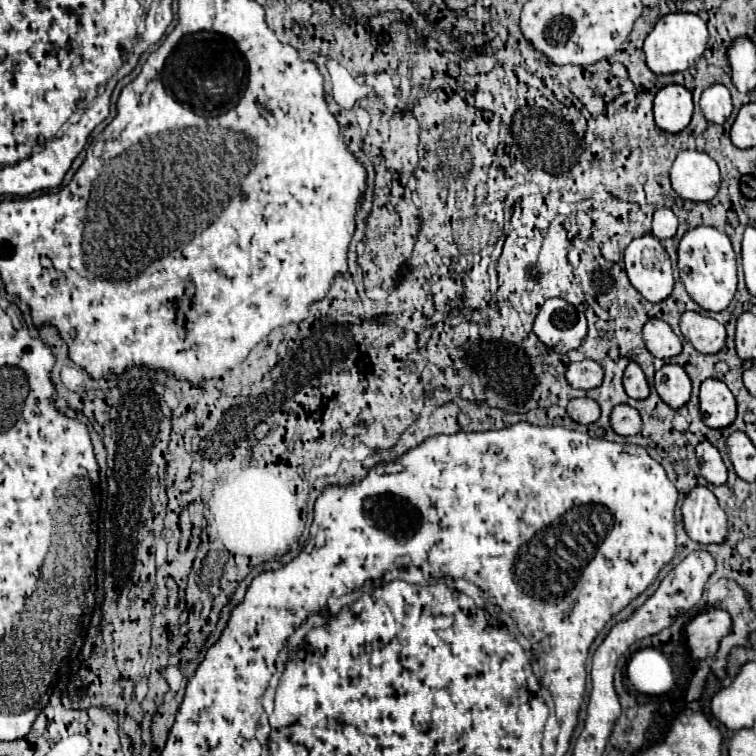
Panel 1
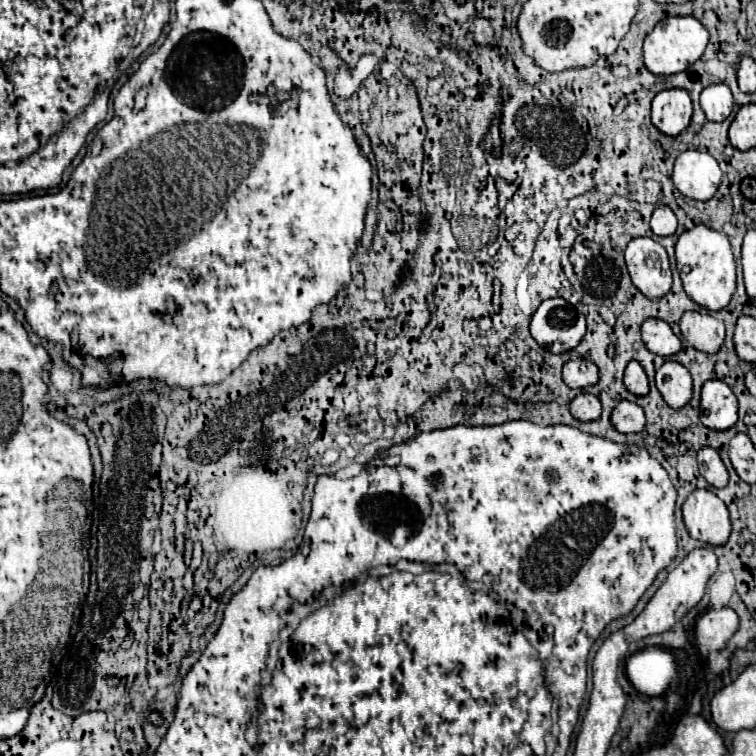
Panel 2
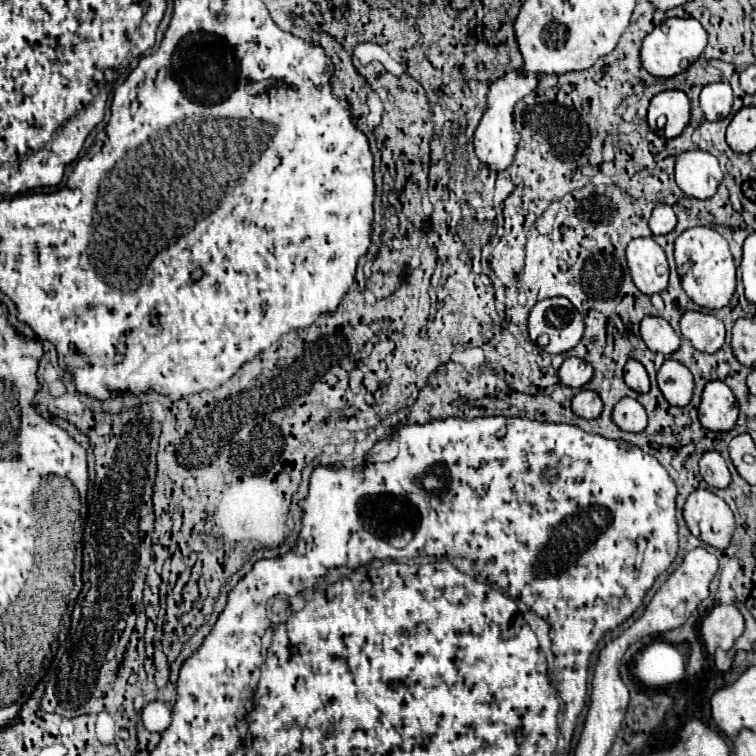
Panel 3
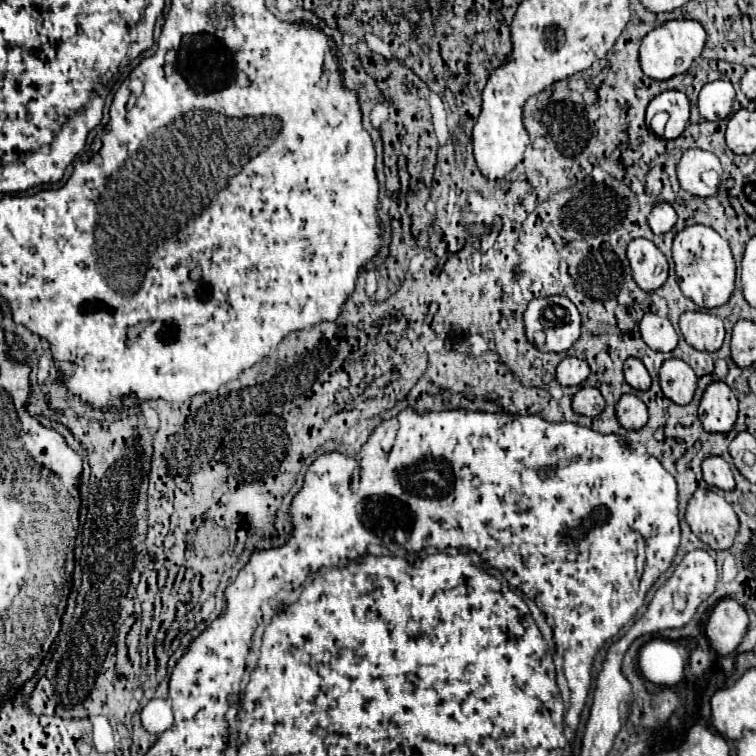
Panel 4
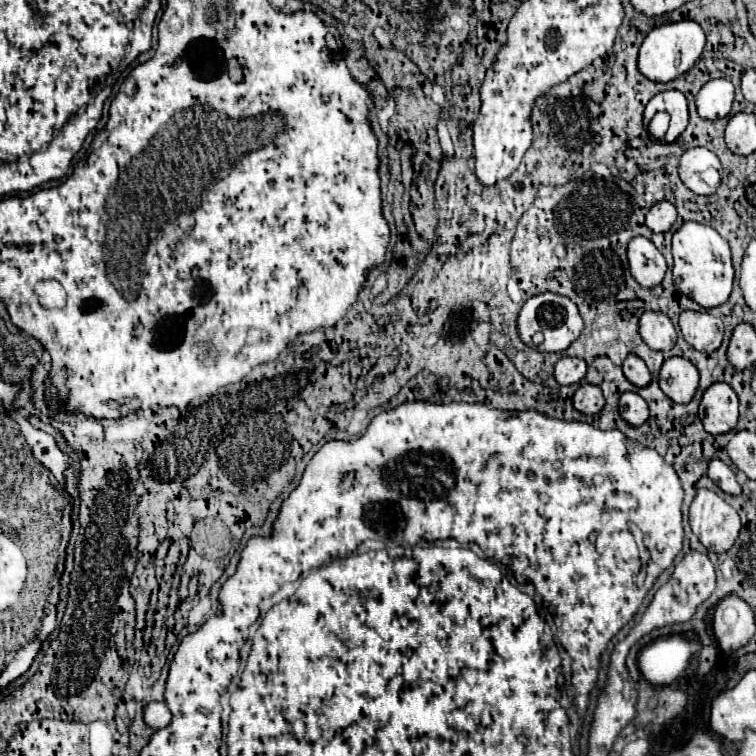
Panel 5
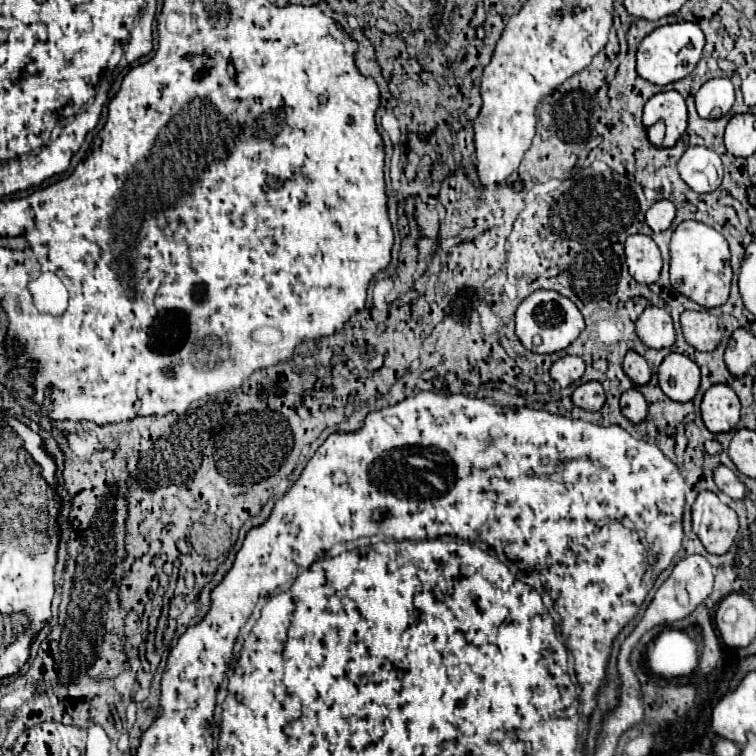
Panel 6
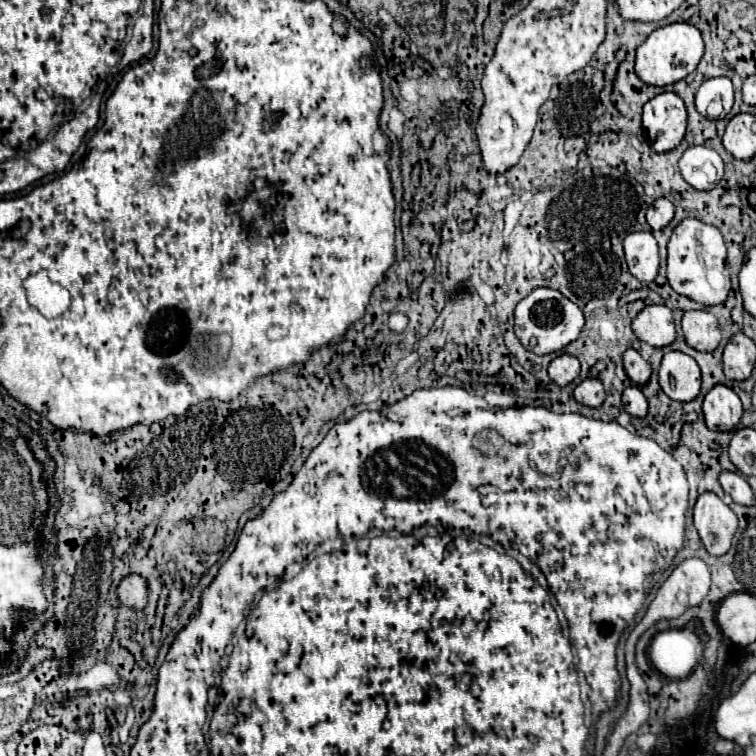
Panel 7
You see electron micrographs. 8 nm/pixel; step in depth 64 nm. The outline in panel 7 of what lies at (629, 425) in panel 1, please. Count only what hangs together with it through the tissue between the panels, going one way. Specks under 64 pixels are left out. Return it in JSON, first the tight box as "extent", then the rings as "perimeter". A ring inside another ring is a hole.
{"extent":[622,384,648,418],"perimeter":[[[632,384],[624,390],[622,394],[622,404],[624,404],[624,410],[634,416],[634,418],[644,418],[646,416],[646,410],[648,410],[648,402],[644,398],[644,394],[640,392],[640,386]]]}

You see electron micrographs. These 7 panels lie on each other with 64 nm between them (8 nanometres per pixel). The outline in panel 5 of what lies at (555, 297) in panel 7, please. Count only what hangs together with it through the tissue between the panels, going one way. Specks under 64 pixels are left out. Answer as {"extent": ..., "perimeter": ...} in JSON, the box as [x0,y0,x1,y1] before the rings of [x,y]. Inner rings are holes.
{"extent":[518,292,582,352],"perimeter":[[[552,292],[538,294],[538,296],[532,296],[520,310],[520,316],[518,316],[520,338],[526,344],[532,344],[532,336],[534,336],[534,332],[538,332],[538,328],[544,334],[544,344],[538,346],[538,350],[540,352],[562,352],[580,336],[582,316],[570,298],[560,296],[560,294],[552,294]]]}

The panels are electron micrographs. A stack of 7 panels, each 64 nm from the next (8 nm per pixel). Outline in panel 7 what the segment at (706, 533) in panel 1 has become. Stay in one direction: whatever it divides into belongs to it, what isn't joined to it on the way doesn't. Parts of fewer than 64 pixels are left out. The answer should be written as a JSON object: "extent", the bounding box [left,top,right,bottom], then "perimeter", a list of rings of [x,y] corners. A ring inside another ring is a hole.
{"extent":[694,492,738,556],"perimeter":[[[704,492],[694,506],[694,526],[706,550],[712,556],[722,556],[732,546],[738,518],[714,492]]]}

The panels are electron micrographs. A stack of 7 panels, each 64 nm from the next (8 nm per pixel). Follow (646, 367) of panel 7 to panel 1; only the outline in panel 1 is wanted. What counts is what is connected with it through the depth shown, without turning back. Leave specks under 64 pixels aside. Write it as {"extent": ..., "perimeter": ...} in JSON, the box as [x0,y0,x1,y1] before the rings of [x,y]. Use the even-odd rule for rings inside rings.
{"extent":[624,362,648,400],"perimeter":[[[630,362],[624,372],[624,390],[634,400],[648,398],[648,382],[642,368],[636,362]]]}

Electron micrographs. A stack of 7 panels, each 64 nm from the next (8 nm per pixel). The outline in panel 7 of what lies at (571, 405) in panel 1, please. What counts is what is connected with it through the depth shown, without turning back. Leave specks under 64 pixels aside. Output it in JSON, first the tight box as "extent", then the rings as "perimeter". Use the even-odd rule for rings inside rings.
{"extent":[574,378,606,408],"perimeter":[[[588,378],[584,382],[580,382],[574,390],[574,398],[584,404],[584,406],[590,406],[590,408],[598,408],[602,406],[606,394],[604,394],[604,388],[602,388],[602,382],[596,380],[596,378]]]}

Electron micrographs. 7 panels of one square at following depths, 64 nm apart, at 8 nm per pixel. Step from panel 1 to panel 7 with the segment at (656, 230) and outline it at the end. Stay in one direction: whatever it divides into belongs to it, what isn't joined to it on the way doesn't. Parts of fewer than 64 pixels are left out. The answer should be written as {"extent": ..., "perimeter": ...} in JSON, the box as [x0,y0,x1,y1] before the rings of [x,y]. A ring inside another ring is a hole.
{"extent":[646,198,674,230],"perimeter":[[[658,198],[646,212],[646,220],[652,230],[662,230],[674,218],[674,204],[666,198]]]}

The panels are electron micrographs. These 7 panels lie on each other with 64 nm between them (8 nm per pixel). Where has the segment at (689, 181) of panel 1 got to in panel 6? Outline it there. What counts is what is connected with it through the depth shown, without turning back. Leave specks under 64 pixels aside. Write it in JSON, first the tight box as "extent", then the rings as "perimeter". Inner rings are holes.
{"extent":[678,146,722,194],"perimeter":[[[690,146],[678,160],[678,172],[698,194],[714,192],[722,182],[720,156],[706,146]]]}

